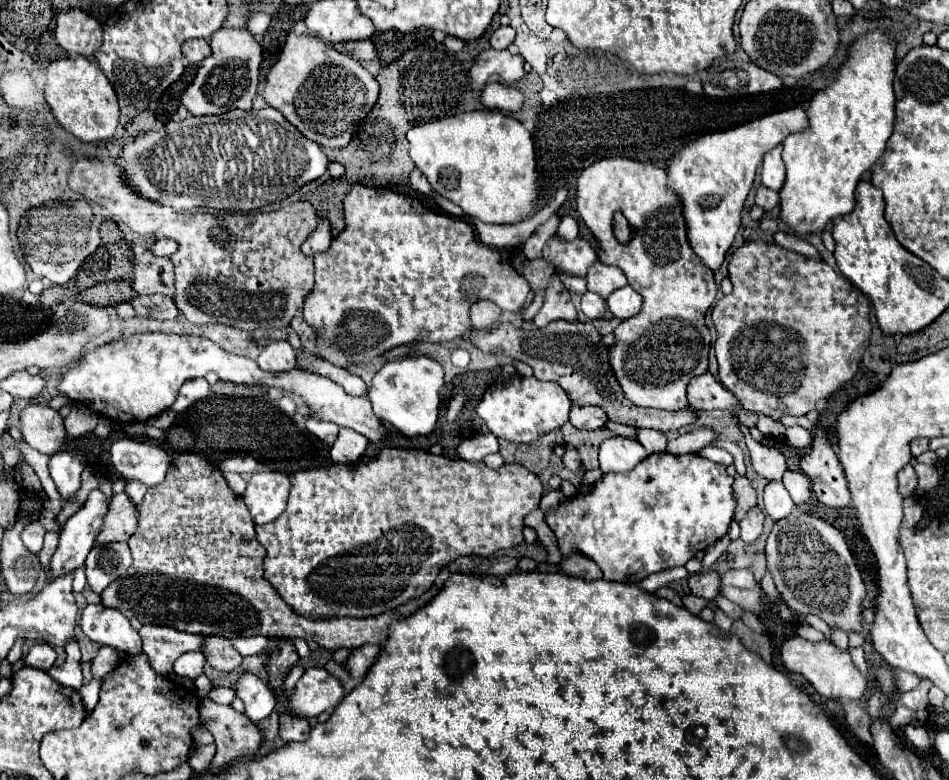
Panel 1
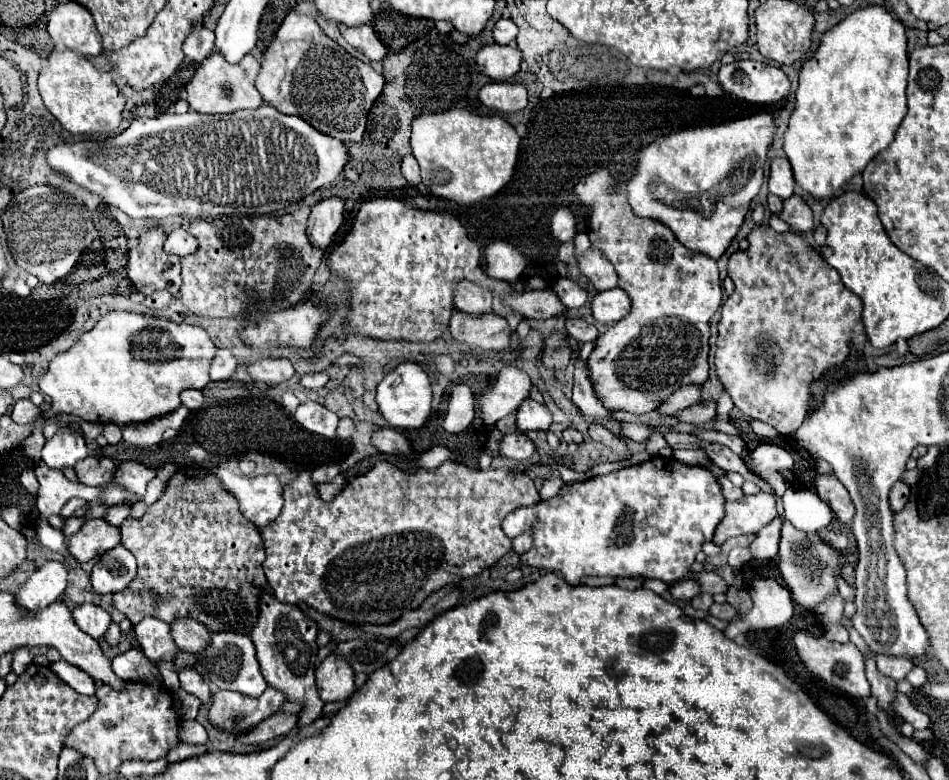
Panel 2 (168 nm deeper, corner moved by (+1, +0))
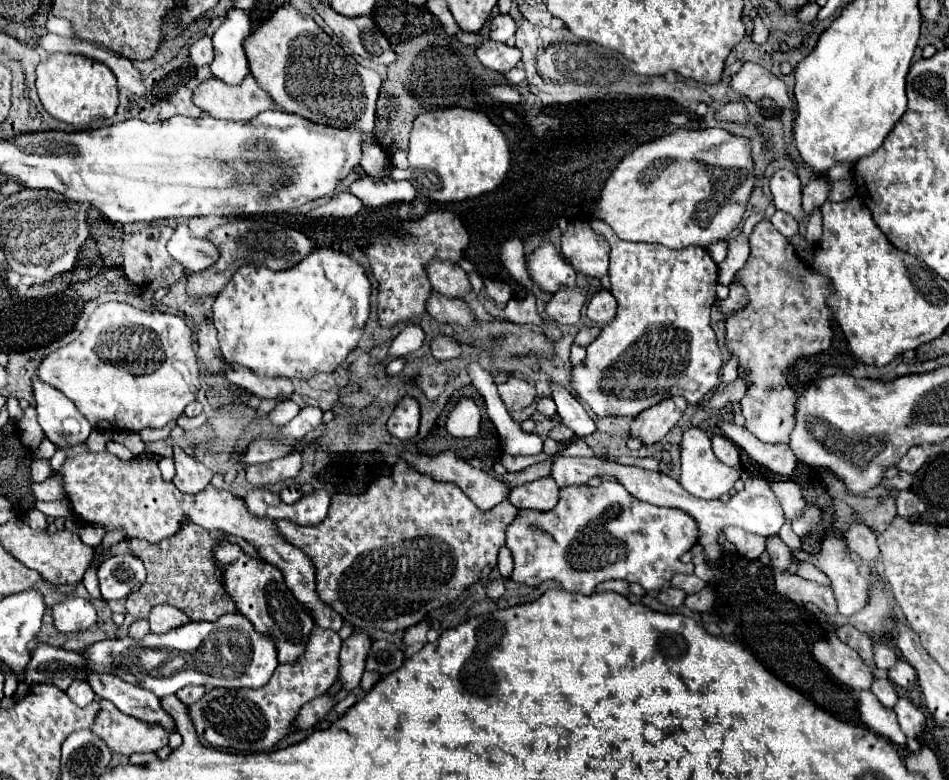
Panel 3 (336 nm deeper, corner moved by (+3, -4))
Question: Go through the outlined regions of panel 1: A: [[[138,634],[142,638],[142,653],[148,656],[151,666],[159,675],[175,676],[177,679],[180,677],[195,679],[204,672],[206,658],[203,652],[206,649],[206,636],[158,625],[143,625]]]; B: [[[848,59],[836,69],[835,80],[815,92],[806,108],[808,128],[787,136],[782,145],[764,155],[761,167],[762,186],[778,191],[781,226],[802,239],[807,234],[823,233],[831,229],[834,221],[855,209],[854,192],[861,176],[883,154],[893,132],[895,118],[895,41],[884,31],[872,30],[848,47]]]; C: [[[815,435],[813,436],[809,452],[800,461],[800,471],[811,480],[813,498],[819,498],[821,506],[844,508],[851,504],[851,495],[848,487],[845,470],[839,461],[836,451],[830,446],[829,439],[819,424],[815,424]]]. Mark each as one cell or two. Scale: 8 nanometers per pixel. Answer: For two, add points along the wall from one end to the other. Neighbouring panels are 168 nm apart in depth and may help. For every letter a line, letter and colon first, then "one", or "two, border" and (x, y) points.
A: two, border (202, 653), (194, 650), (183, 653), (172, 664), (173, 675)
B: two, border (782, 145), (781, 160), (785, 177), (782, 186), (777, 190)
C: one

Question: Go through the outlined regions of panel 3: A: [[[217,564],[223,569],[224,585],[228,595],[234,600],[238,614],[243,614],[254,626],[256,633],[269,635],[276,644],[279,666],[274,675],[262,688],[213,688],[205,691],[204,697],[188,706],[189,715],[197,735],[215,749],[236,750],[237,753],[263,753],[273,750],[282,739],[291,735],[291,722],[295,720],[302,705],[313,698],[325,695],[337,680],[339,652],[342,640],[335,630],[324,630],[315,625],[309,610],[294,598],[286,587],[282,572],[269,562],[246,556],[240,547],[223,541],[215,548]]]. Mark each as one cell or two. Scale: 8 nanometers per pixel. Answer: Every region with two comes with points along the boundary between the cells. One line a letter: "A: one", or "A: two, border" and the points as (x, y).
A: two, border (315, 625), (305, 645), (304, 653), (292, 664), (284, 663), (279, 665)

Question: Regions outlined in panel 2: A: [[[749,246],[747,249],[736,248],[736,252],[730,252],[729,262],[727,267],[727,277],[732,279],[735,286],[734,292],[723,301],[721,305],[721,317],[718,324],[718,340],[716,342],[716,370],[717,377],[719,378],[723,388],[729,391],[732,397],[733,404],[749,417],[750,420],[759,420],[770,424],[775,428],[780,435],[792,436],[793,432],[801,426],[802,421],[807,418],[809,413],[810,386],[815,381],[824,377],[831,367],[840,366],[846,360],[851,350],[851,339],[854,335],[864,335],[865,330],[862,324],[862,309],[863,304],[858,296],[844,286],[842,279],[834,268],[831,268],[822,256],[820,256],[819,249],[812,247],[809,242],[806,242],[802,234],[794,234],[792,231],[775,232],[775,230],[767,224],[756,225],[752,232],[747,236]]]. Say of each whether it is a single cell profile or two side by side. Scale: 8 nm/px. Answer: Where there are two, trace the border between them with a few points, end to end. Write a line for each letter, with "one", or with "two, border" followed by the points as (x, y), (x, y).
A: one

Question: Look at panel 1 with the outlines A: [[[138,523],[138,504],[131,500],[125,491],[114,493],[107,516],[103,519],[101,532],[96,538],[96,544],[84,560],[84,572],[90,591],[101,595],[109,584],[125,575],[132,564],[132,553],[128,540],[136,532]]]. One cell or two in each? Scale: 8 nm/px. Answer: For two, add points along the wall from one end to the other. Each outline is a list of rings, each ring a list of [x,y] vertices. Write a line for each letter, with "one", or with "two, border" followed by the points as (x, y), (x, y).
A: two, border (127, 542), (110, 541), (96, 543)

